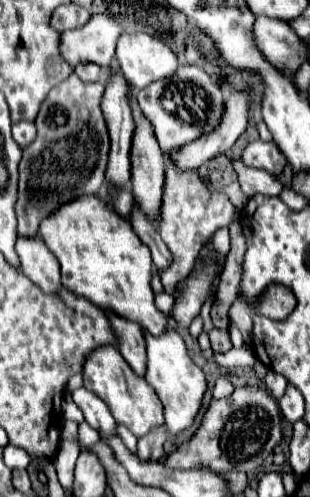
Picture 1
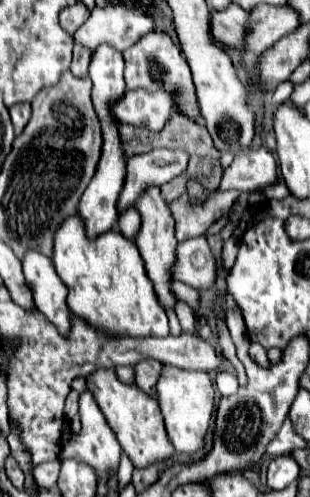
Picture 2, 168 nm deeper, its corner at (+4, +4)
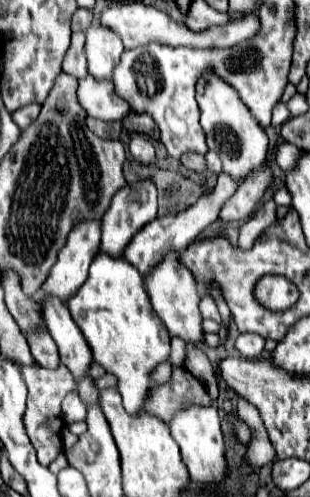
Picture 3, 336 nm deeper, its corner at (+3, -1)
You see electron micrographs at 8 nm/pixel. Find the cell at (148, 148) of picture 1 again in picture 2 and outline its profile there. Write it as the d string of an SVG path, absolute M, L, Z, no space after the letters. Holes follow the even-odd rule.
M150 188L142 194L142 198L138 198L136 202L138 212L142 214L142 228L136 236L136 246L140 250L140 256L146 264L146 274L154 286L154 292L158 296L158 302L162 308L172 308L176 306L178 298L174 296L174 292L170 290L170 282L172 282L172 266L176 260L176 246L178 240L174 238L174 218L170 214L170 208L166 206L164 198L160 196L160 188Z

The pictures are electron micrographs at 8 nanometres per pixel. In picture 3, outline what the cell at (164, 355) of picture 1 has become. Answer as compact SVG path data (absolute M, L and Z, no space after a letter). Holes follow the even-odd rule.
M215 403L209 405L189 405L185 409L175 411L171 425L171 437L181 449L183 463L189 469L189 475L193 481L221 481L225 471L225 455L223 455L223 435L219 425L219 411Z

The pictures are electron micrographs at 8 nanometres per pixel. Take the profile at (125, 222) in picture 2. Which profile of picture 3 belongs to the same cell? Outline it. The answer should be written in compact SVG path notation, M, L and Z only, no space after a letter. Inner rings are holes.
M221 173L219 179L217 179L215 189L213 189L209 195L201 195L191 207L187 207L187 209L181 211L181 213L157 217L157 219L153 219L151 223L147 223L147 225L135 235L135 239L131 239L131 243L125 247L123 257L127 257L127 261L129 261L141 275L145 275L145 273L147 273L155 263L159 263L159 259L163 259L163 255L167 255L169 251L183 251L189 243L193 243L193 241L199 237L199 233L201 233L207 225L211 225L211 223L217 219L219 209L223 207L223 203L237 191L237 187L239 187L243 181L245 181L245 177L243 177L243 179L235 179L235 177L227 175L227 173Z

